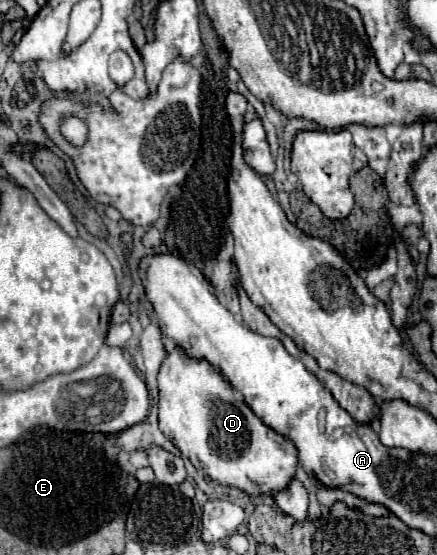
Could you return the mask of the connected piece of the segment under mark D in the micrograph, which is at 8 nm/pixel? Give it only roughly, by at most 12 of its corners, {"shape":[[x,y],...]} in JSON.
{"shape":[[162,362],[160,430],[214,482],[292,482],[296,446],[208,362]]}

